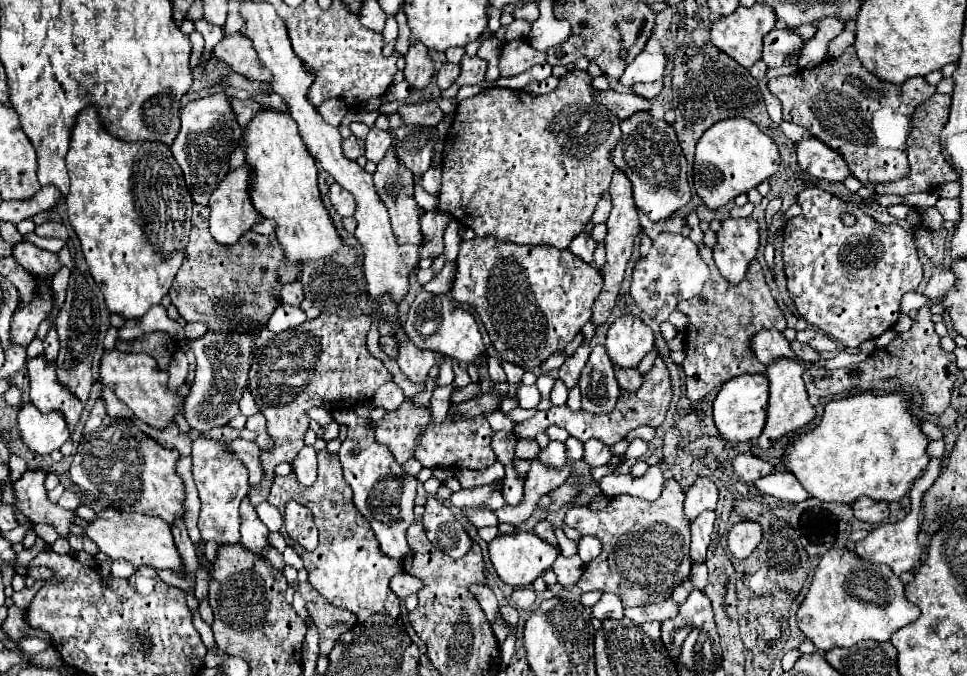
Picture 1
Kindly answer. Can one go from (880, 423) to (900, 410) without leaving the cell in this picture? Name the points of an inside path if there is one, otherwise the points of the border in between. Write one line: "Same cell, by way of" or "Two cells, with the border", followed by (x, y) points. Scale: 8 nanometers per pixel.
Same cell, by way of (890, 415)

